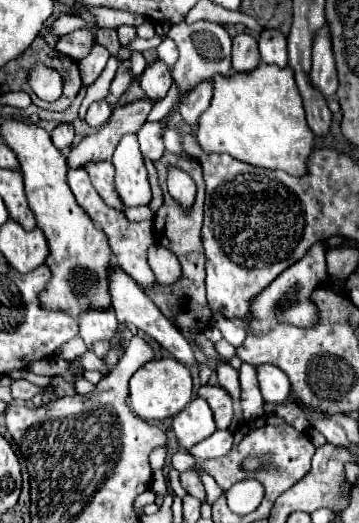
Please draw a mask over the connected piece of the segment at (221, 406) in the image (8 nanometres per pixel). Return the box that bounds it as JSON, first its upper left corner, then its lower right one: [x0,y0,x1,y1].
[198,385,232,429]

